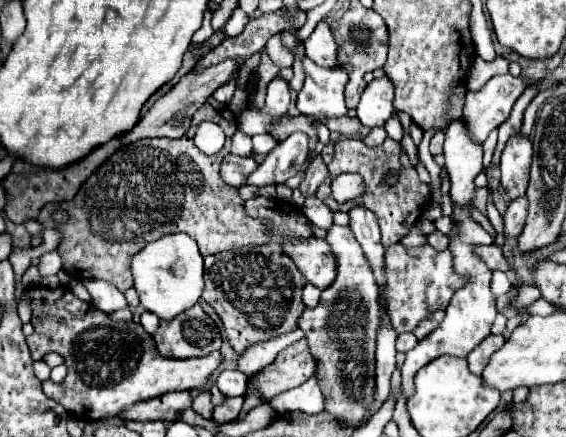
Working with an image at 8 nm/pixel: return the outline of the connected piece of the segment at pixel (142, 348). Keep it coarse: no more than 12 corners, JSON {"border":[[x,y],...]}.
{"border":[[29,287],[42,382],[83,421],[199,389],[221,353],[161,357],[133,321],[111,321],[69,287]]}

